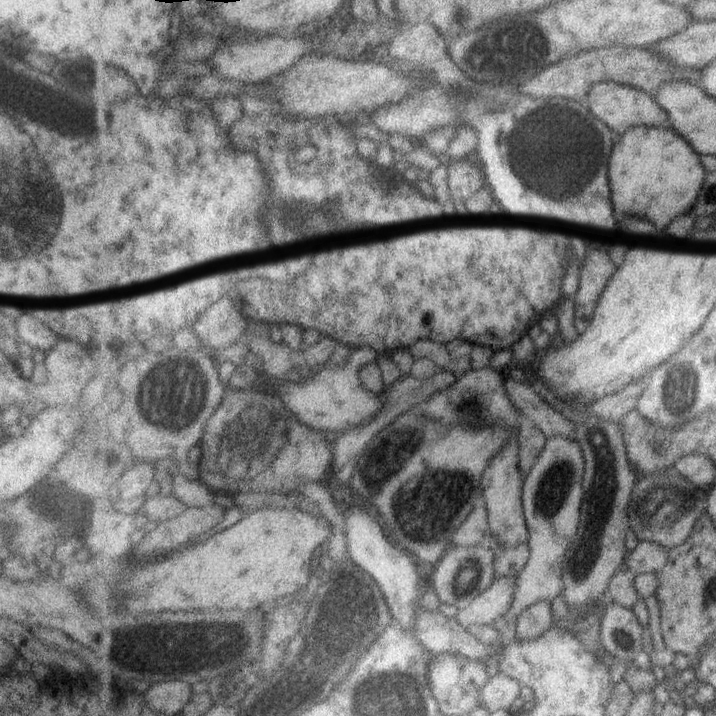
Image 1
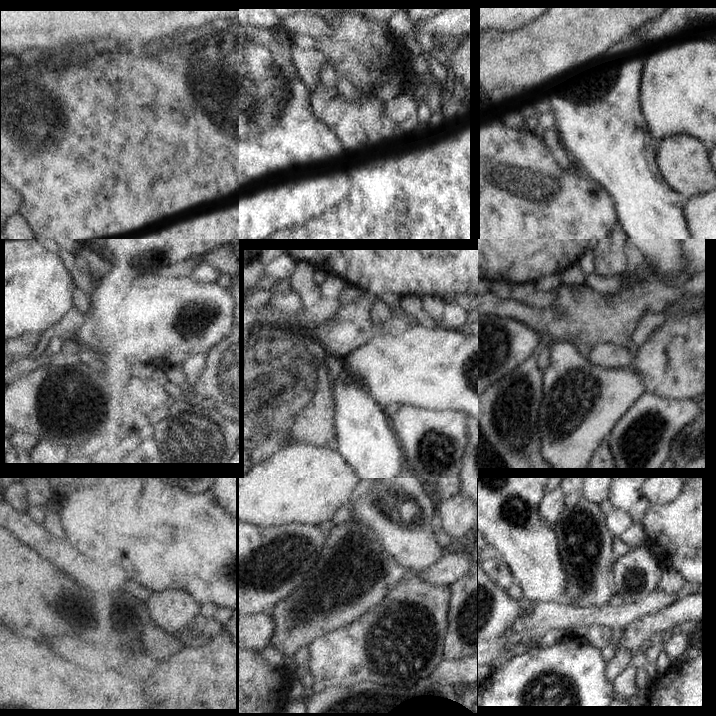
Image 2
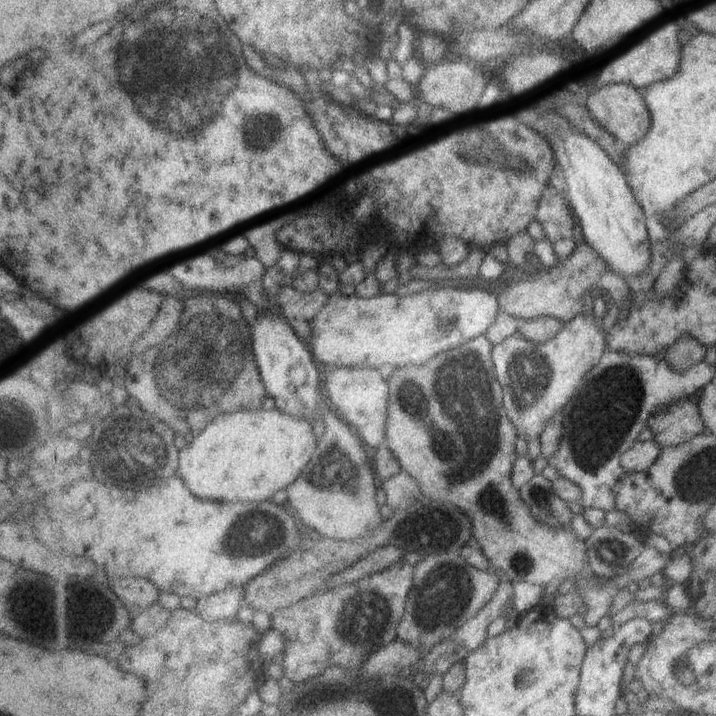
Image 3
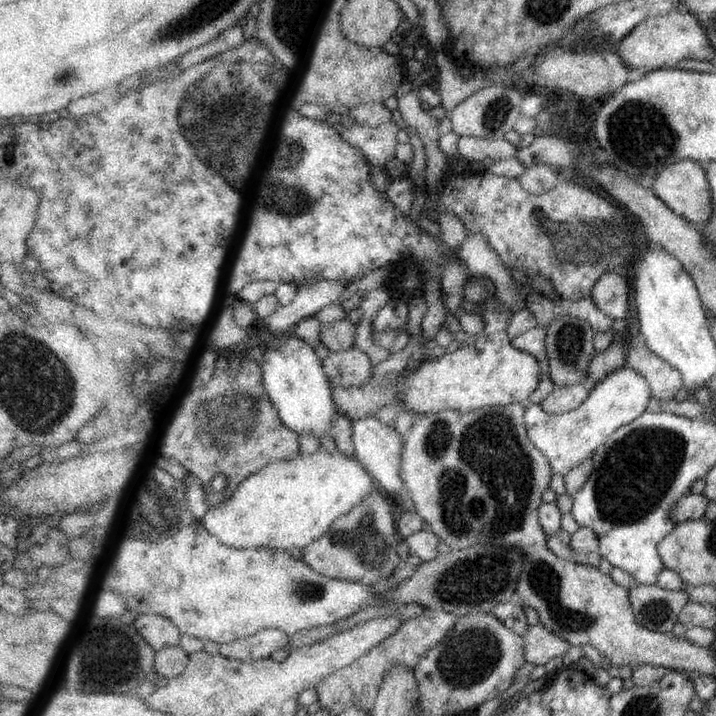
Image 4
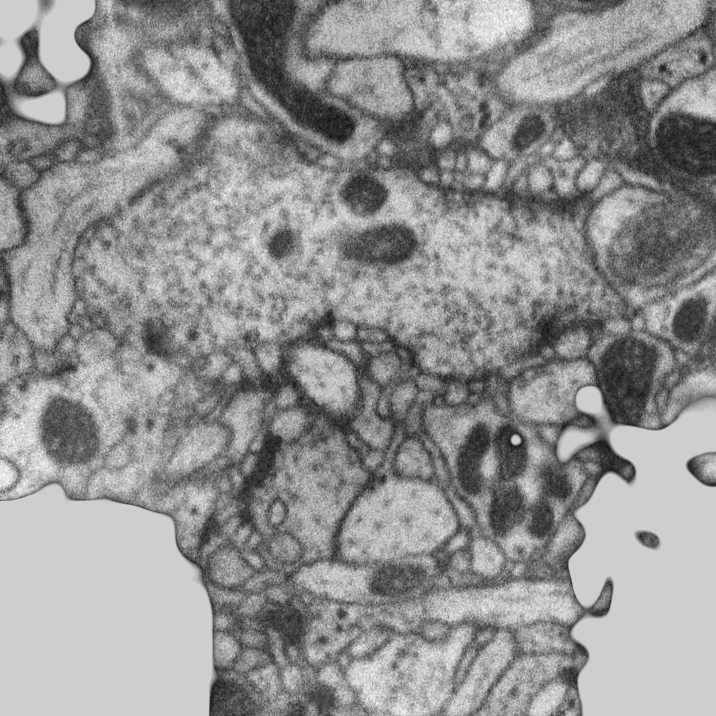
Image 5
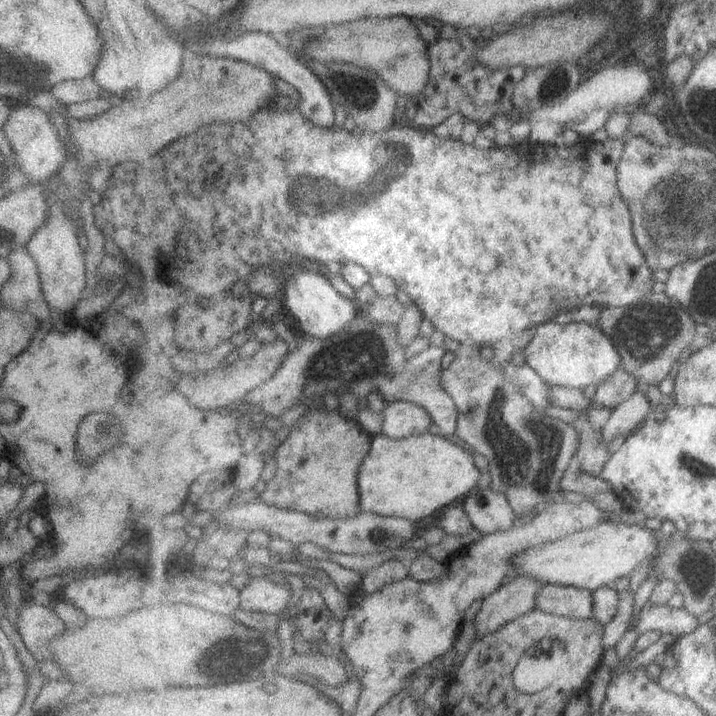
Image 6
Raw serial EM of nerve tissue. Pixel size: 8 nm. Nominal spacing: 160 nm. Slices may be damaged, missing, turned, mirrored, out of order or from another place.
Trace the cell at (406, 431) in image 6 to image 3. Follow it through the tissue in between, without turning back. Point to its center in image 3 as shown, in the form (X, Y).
(362, 397)

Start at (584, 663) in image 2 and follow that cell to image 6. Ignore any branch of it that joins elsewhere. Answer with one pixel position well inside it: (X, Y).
(632, 693)

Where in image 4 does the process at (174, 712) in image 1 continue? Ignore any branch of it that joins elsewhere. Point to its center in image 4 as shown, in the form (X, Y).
(162, 632)

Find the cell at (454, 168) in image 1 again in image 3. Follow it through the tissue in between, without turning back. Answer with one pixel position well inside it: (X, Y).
(457, 86)

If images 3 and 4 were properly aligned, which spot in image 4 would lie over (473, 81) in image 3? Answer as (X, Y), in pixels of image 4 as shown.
(497, 110)

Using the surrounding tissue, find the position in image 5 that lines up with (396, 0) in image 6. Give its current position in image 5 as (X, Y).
(370, 47)

